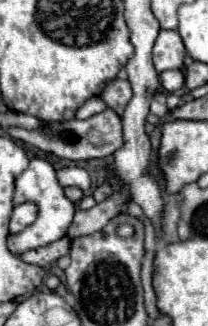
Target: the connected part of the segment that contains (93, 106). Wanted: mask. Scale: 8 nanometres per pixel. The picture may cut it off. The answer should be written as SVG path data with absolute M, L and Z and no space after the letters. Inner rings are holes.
M90 97L82 107L78 107L76 119L88 119L88 117L92 117L92 115L104 111L104 109L106 107L104 107L104 101L100 97Z

